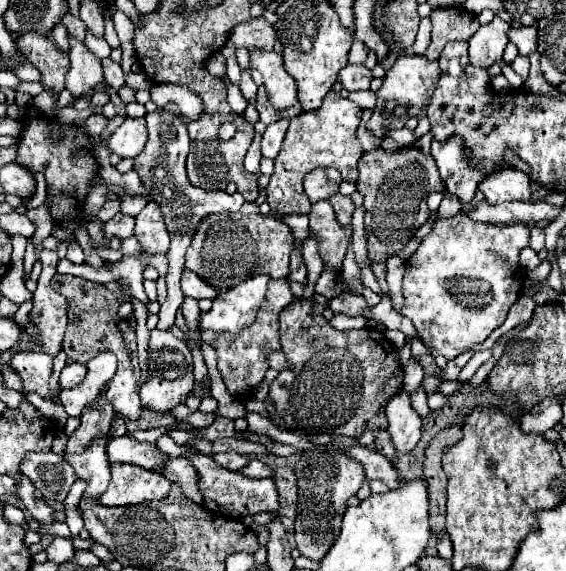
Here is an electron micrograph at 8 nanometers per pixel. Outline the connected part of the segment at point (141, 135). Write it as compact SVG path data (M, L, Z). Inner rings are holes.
M127 118L109 138L109 148L121 158L135 158L147 142L147 126L143 118Z

